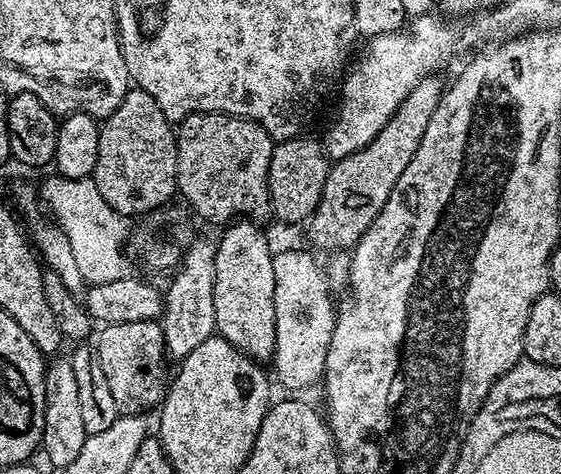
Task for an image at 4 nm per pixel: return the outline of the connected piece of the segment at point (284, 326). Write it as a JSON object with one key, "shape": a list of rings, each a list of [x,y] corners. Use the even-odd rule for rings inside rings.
{"shape":[[[278,250],[273,258],[276,291],[276,346],[272,367],[279,382],[290,390],[302,390],[323,379],[328,350],[337,324],[336,308],[330,296],[327,276],[308,252]]]}

